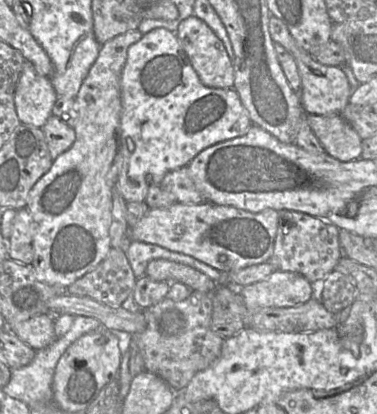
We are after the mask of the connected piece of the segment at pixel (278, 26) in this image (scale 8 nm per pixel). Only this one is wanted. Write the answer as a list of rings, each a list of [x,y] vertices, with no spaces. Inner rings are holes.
[[[270,17],[270,35],[275,44],[279,44],[294,57],[301,79],[299,98],[302,110],[308,115],[340,114],[349,103],[352,88],[342,67],[327,66],[319,63],[309,52],[298,45],[289,33],[287,26],[280,20]]]

